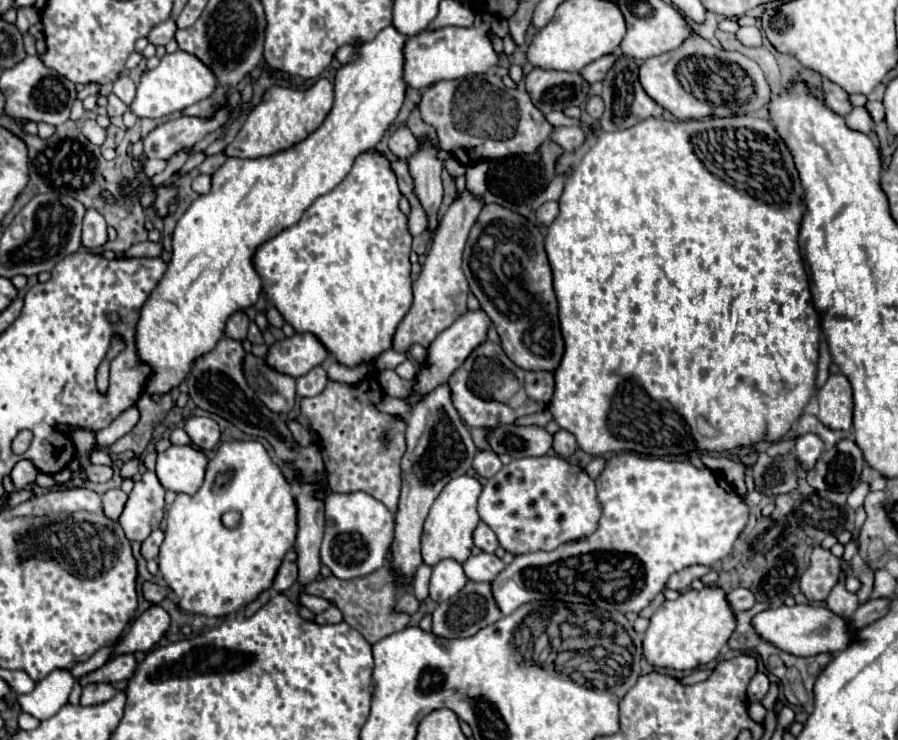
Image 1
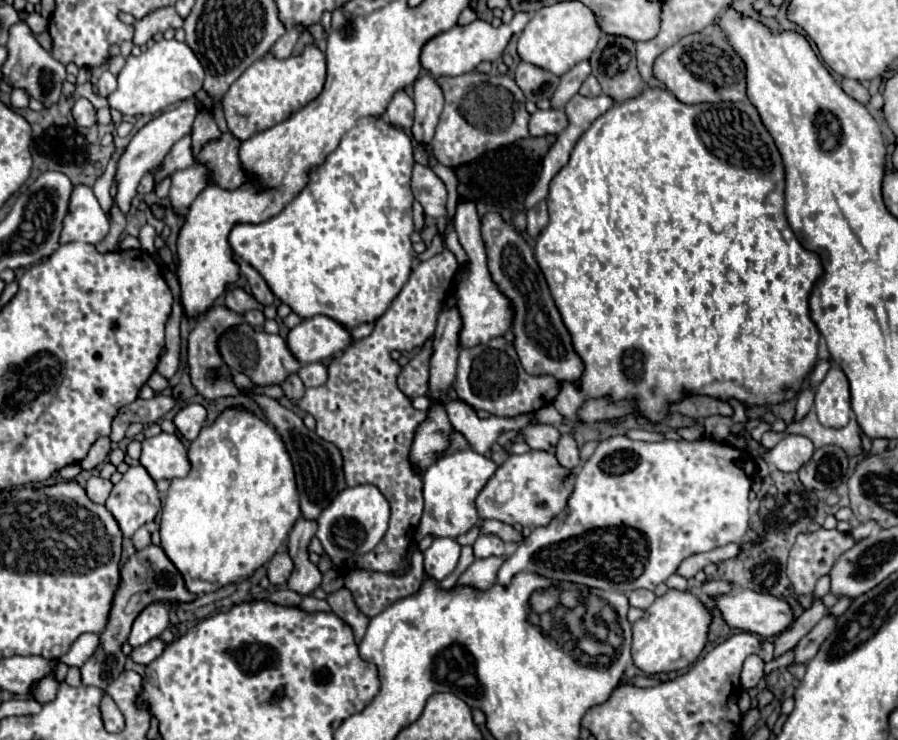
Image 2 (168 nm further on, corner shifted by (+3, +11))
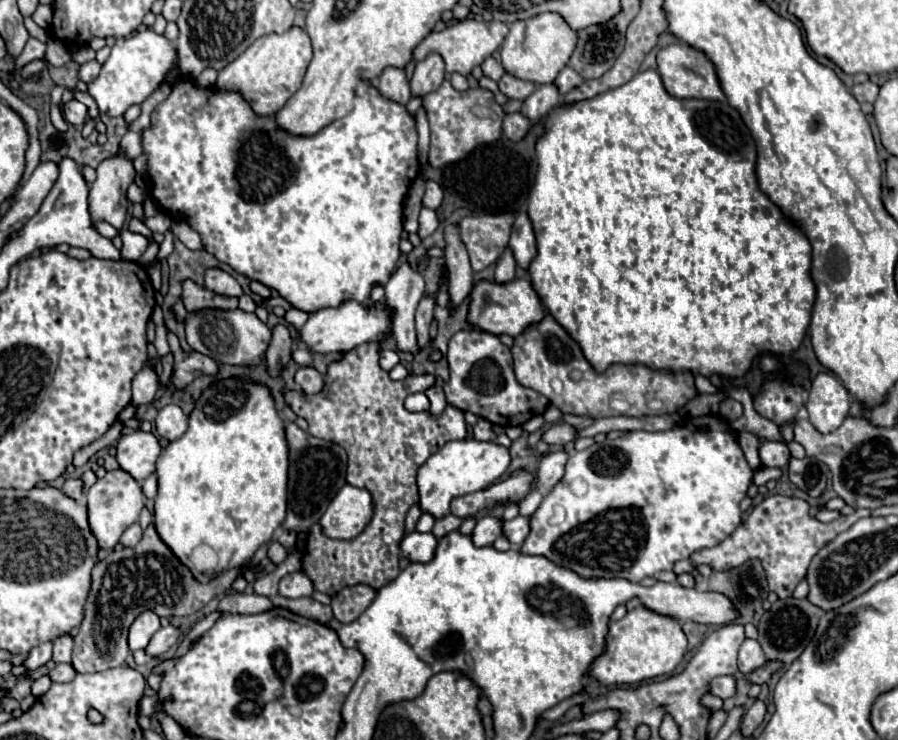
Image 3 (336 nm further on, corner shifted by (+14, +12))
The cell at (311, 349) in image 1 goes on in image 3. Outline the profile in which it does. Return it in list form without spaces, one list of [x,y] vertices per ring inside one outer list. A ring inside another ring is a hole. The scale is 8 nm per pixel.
[[[347,301],[333,309],[319,309],[309,315],[307,323],[299,329],[299,339],[309,347],[311,353],[345,353],[353,347],[377,341],[385,331],[391,329],[391,313],[381,305],[361,305],[357,301]]]

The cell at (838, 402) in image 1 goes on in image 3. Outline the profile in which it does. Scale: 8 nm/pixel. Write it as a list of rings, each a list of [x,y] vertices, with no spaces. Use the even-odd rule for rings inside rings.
[[[819,373],[805,403],[811,425],[821,433],[835,431],[849,413],[849,391],[833,373]]]

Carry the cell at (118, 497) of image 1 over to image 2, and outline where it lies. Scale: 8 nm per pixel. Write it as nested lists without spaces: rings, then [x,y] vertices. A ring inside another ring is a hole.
[[[92,476],[92,478],[86,482],[84,488],[86,488],[86,494],[88,494],[88,498],[90,498],[92,502],[104,504],[106,498],[108,498],[108,494],[110,494],[110,490],[112,490],[112,482],[110,482],[110,480],[104,480],[104,478],[100,478],[100,476]]]

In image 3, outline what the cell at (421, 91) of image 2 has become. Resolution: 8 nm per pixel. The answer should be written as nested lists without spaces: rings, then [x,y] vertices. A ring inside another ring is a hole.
[[[433,53],[415,65],[411,77],[411,97],[425,97],[433,93],[433,89],[441,87],[441,81],[445,81],[445,63],[441,55]]]

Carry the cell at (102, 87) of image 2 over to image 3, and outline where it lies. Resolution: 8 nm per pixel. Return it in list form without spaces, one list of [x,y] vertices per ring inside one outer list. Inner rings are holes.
[[[89,61],[87,65],[83,65],[83,67],[79,69],[79,79],[81,79],[81,81],[85,81],[85,83],[95,81],[99,71],[101,71],[101,65],[99,65],[97,61]]]

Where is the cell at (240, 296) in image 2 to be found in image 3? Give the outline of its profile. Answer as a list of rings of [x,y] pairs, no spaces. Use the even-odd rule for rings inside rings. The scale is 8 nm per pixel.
[[[207,269],[205,271],[205,287],[217,295],[225,295],[225,297],[241,297],[243,291],[239,287],[239,283],[225,271],[221,269]]]

